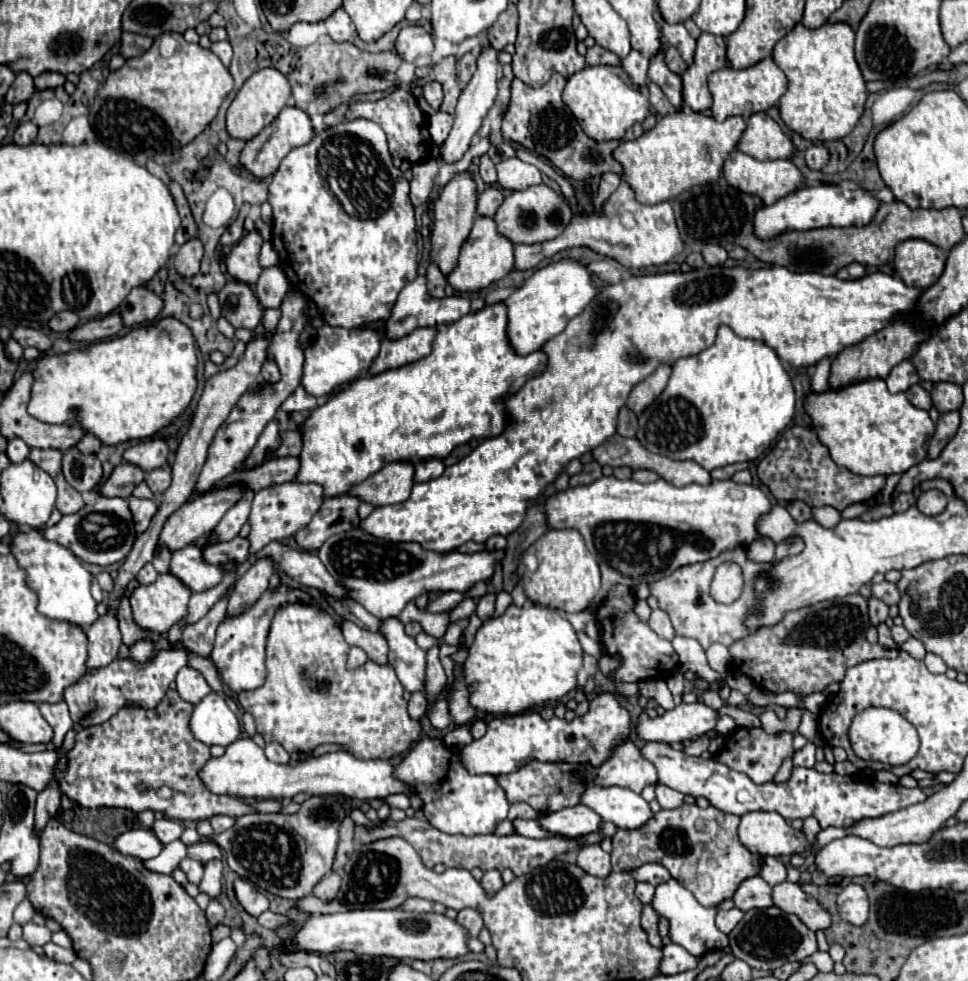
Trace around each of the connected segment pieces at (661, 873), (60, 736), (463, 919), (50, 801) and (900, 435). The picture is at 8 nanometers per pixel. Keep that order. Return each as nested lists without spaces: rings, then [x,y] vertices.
[[[644,864],[636,870],[632,870],[630,874],[636,882],[648,882],[648,884],[654,884],[654,886],[658,886],[662,882],[668,882],[672,878],[670,872],[662,864]]]
[[[58,702],[58,704],[38,704],[42,716],[46,718],[46,722],[52,726],[54,736],[50,740],[52,748],[60,748],[64,742],[64,736],[68,734],[68,730],[72,728],[72,720],[70,720],[70,712],[66,702]]]
[[[472,908],[460,910],[456,920],[470,930],[470,936],[478,936],[478,932],[482,930],[482,916],[476,910],[472,910]]]
[[[50,784],[46,790],[42,790],[38,794],[36,800],[36,816],[34,816],[34,832],[40,834],[42,828],[46,826],[46,822],[56,816],[60,808],[60,790],[56,784]]]
[[[880,378],[824,394],[810,392],[804,406],[820,442],[830,448],[834,462],[862,476],[904,474],[910,466],[926,460],[928,440],[936,430],[926,410],[912,406],[902,392],[890,394]]]

